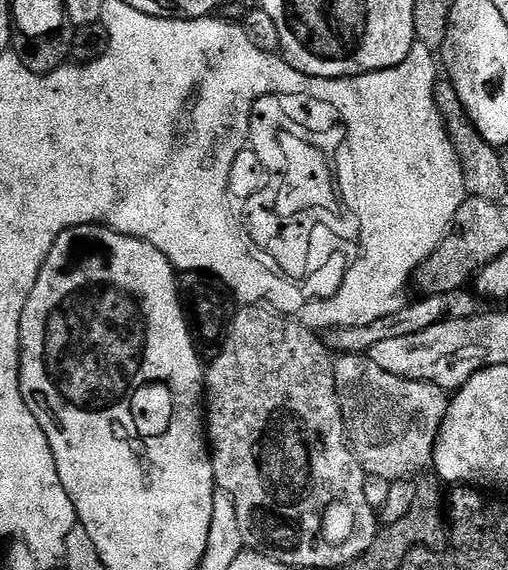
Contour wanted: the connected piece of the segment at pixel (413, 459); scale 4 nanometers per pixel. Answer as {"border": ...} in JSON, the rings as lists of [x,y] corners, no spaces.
{"border":[[[358,354],[339,355],[335,359],[332,375],[336,381],[336,399],[344,425],[344,439],[348,441],[352,455],[364,469],[365,475],[396,484],[399,483],[399,478],[408,478],[416,473],[419,475],[424,472],[419,470],[429,469],[436,436],[440,432],[450,401],[445,390],[429,382],[390,376],[390,372],[382,372],[382,368]]]}

